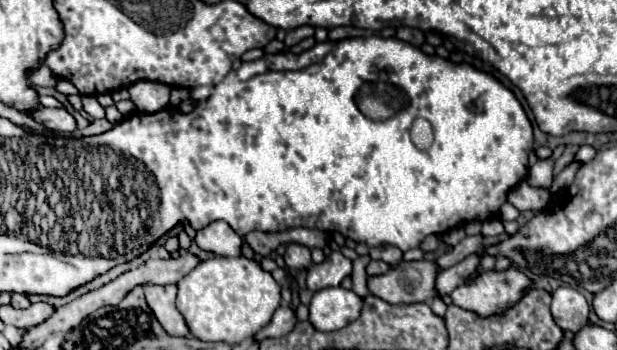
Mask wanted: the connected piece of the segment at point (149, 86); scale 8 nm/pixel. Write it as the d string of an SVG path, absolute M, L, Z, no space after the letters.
M140 80L140 82L134 82L132 86L128 86L130 100L134 102L136 110L144 112L144 114L166 108L170 102L170 90L172 88L168 84L152 82L152 80Z

